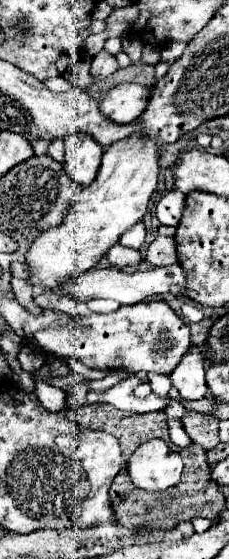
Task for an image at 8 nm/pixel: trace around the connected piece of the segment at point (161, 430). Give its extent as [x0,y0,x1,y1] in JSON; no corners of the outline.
[70,403,170,453]

